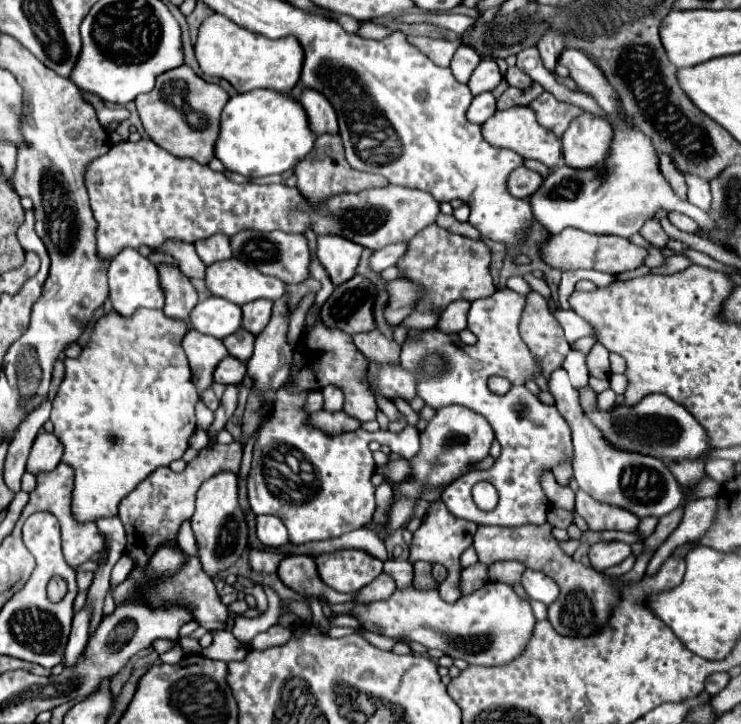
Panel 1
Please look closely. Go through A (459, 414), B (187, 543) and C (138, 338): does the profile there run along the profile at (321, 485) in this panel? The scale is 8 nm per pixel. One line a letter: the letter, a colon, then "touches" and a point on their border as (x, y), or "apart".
A: touches (419, 447)
B: apart
C: apart

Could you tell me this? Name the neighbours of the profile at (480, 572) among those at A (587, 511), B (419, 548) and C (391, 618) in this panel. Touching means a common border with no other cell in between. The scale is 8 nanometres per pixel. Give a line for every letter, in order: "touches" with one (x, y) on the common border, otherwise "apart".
A: apart
B: touches (457, 583)
C: touches (476, 589)

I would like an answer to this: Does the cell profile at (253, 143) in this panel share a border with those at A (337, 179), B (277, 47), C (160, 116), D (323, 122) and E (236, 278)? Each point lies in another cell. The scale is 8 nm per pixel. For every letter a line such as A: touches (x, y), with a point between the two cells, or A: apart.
A: touches (307, 154)
B: touches (263, 88)
C: touches (219, 127)
D: touches (307, 119)
E: apart

